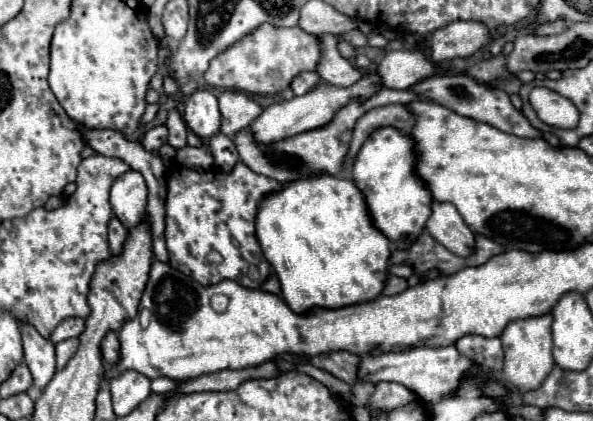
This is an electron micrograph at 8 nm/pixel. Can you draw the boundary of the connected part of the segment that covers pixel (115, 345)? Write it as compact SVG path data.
M108 332L106 338L102 340L102 358L112 366L118 364L118 360L120 360L120 340L118 340L116 332Z

